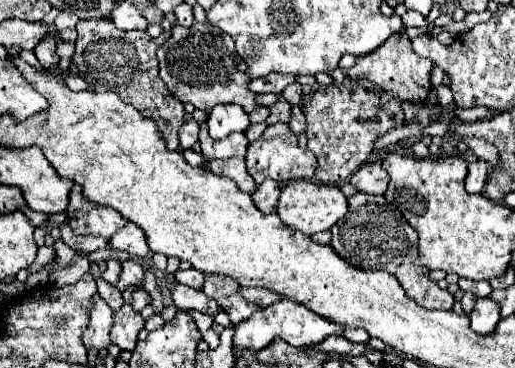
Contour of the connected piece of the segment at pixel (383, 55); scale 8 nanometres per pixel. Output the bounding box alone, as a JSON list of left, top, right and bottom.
[348,32,432,102]

